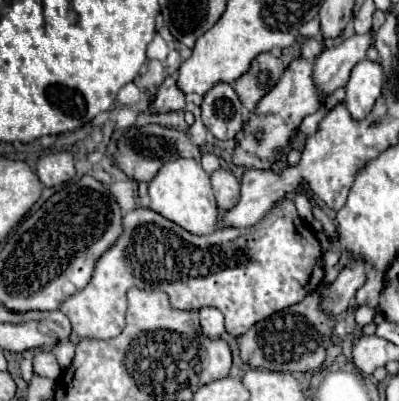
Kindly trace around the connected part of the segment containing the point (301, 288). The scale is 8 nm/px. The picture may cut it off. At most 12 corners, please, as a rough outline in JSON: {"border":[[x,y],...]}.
{"border":[[292,200],[254,228],[186,232],[150,208],[60,310],[116,338],[128,288],[216,306],[242,336],[320,286]]}

